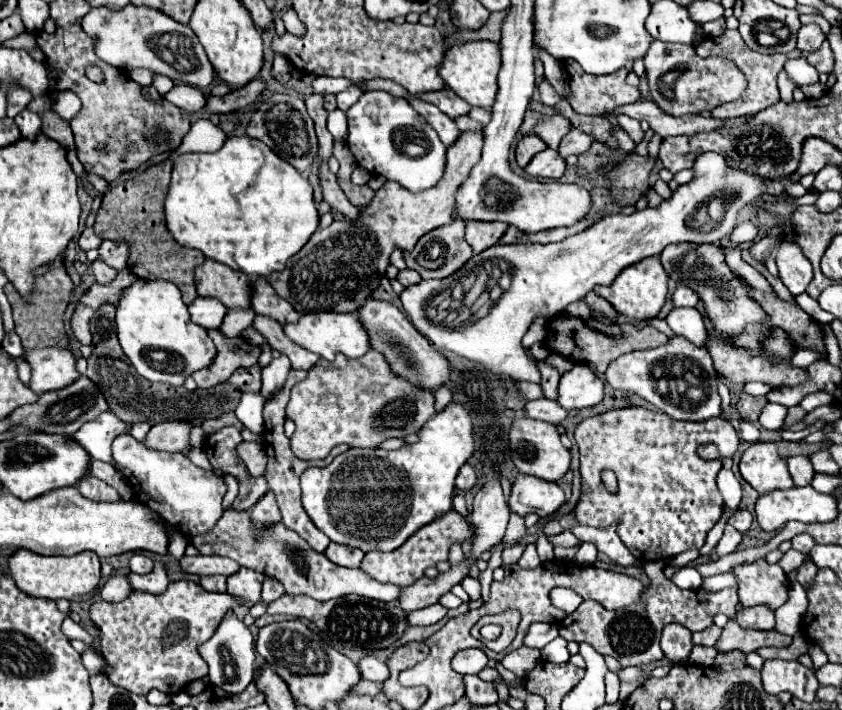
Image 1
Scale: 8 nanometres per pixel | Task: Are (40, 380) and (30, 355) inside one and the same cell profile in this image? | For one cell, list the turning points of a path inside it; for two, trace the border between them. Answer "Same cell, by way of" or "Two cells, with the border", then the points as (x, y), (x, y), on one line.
Same cell, by way of (39, 368)

